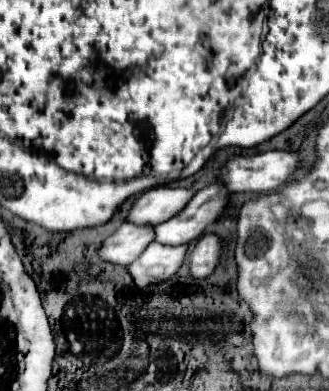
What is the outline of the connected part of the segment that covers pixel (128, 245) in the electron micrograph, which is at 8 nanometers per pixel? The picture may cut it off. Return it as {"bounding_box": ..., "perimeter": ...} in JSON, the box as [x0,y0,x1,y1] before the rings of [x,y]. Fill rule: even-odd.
{"bounding_box":[97,222,153,266],"perimeter":[[[123,222],[111,236],[107,236],[97,248],[97,256],[103,262],[113,262],[119,266],[131,264],[153,240],[151,226],[135,226]]]}

